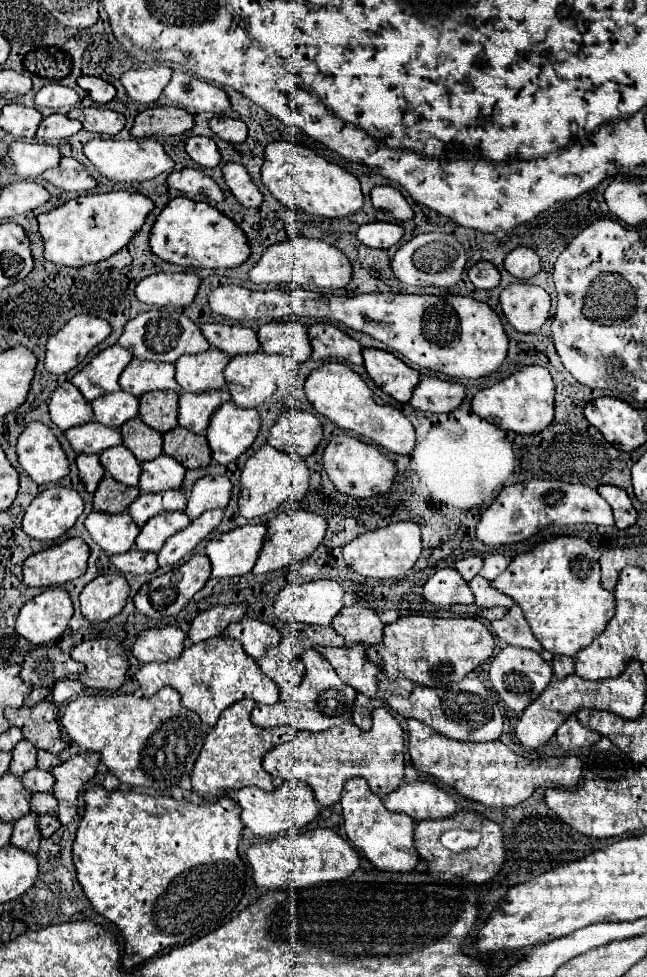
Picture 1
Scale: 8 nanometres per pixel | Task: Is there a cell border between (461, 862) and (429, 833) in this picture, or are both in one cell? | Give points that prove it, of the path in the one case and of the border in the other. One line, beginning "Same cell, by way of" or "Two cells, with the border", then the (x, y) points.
Same cell, by way of (451, 862)

